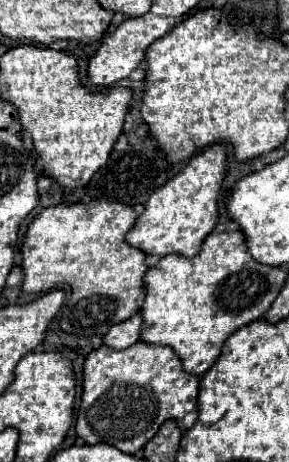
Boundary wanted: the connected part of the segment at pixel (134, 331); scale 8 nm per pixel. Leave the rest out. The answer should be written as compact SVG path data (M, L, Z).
M134 314L132 318L128 318L126 322L114 324L108 334L104 336L104 344L114 348L114 350L124 350L132 344L138 342L140 336L140 328L142 328L142 316Z

